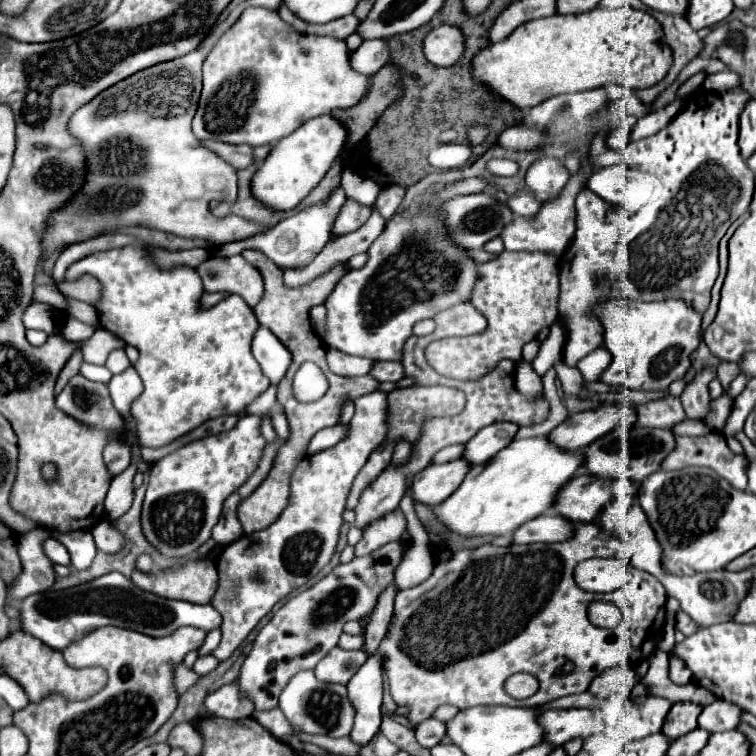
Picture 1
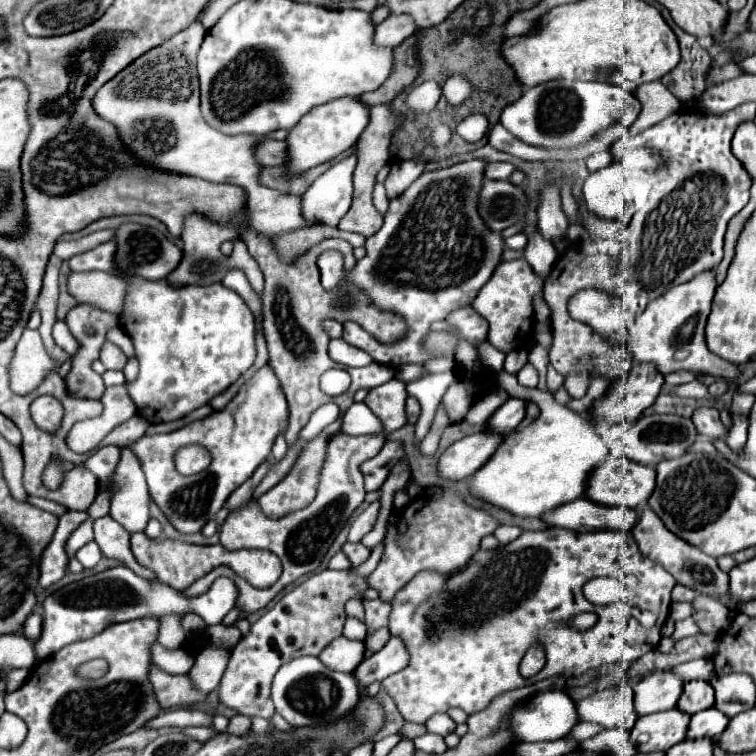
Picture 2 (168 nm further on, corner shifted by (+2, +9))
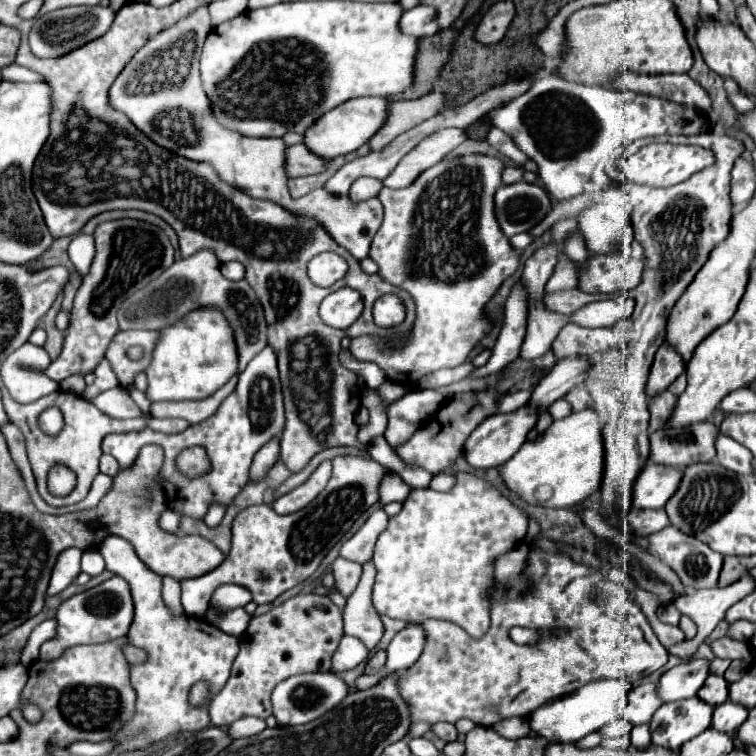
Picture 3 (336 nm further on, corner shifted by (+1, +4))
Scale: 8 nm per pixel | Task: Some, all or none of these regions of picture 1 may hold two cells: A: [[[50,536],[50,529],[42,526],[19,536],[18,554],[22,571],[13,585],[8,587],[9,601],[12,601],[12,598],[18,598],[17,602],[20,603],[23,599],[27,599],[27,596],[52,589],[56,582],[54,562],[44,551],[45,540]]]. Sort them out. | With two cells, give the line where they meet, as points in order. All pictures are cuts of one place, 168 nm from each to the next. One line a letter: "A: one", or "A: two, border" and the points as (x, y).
A: one

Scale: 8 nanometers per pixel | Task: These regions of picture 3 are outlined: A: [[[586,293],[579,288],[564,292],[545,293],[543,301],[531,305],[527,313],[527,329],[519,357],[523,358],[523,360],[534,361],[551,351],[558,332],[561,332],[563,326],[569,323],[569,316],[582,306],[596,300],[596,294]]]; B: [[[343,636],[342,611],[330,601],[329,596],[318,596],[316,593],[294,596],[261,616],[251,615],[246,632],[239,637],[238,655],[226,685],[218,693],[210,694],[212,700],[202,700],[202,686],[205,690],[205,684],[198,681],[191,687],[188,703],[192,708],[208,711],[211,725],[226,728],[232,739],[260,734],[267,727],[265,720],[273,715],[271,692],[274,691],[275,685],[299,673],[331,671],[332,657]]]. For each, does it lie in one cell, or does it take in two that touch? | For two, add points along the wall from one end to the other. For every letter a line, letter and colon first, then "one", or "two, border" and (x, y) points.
A: two, border (543, 301), (543, 305), (549, 311), (556, 311), (568, 317)
B: two, border (264, 721), (261, 717), (248, 715), (235, 719), (226, 728)

